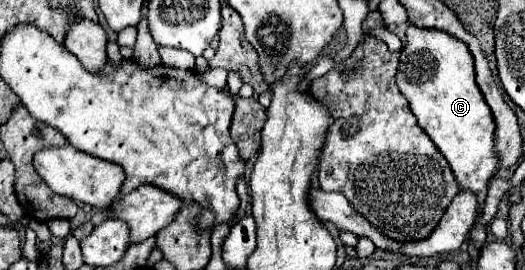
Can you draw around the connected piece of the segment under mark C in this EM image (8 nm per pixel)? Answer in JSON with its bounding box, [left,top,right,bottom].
[397,24,497,213]

